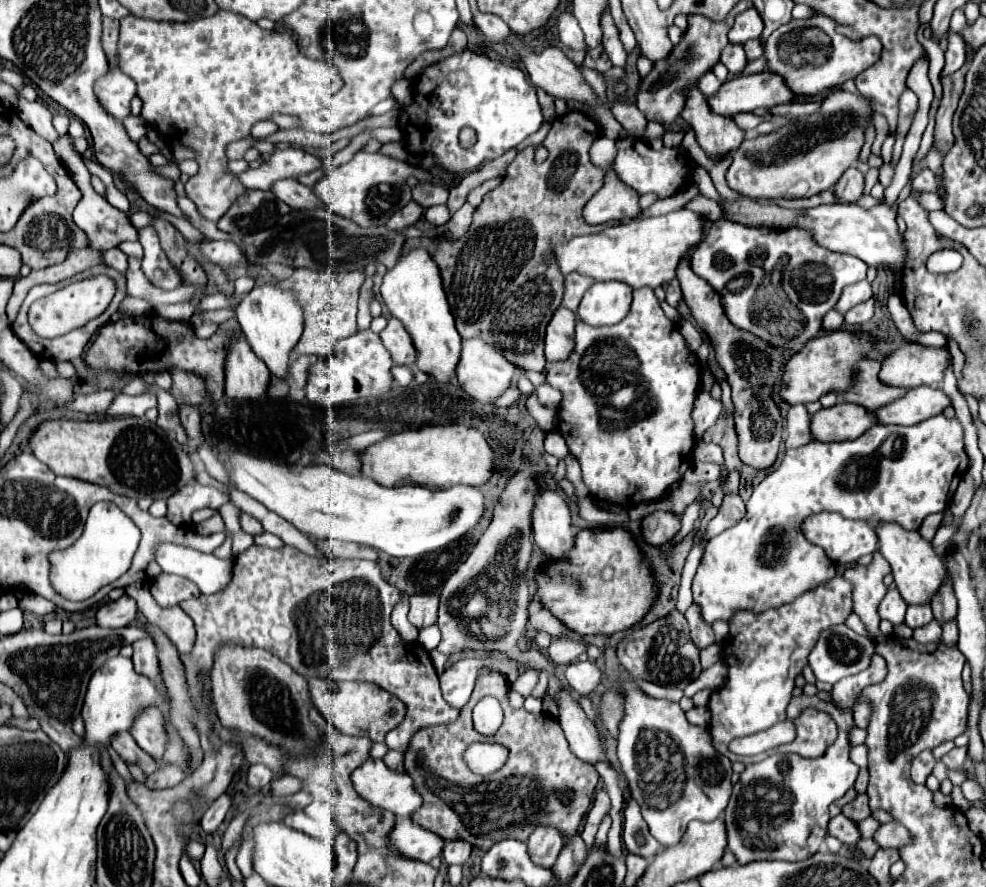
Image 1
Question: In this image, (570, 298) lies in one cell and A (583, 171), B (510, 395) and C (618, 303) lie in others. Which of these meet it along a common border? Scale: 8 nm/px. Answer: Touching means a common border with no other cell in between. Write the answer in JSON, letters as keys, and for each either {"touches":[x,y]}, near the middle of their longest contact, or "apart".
{"A":{"touches":[564,291]},"B":"apart","C":{"touches":[581,297]}}

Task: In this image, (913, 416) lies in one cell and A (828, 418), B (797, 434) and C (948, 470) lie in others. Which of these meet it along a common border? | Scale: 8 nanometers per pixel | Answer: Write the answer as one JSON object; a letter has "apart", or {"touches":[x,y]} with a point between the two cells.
{"A":{"touches":[873,417]},"B":"apart","C":{"touches":[910,424]}}

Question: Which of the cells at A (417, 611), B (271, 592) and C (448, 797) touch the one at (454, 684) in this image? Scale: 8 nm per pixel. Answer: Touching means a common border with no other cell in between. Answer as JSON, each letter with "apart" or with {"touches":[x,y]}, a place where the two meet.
{"A":"apart","B":{"touches":[443,697]},"C":{"touches":[480,677]}}

